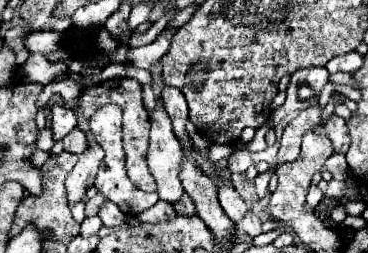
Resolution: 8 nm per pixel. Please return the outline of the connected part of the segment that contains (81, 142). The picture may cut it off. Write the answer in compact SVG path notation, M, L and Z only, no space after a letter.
M78 129L70 131L70 135L66 135L66 139L62 139L62 143L64 143L64 151L76 153L76 155L80 155L88 147L86 135L82 131L78 131Z

